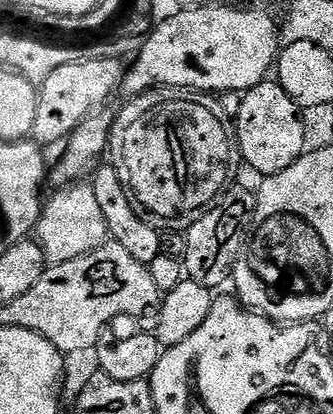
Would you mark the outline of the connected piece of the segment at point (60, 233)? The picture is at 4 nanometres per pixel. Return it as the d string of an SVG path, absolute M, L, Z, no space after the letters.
M77 181L71 186L62 186L51 199L46 202L39 216L39 223L35 235L39 246L42 248L44 258L50 264L73 261L96 251L108 240L105 217L102 216L98 206L97 197L88 182Z

